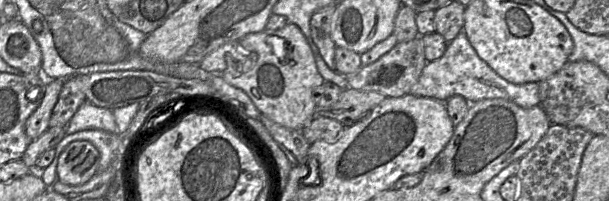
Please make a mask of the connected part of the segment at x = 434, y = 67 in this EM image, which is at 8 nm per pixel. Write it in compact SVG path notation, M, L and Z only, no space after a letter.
M462 31L452 42L448 43L447 49L440 59L426 63L420 78L409 94L433 98L441 102L446 102L453 96L461 96L469 104L482 100L504 99L519 107L529 109L540 106L539 92L539 83L515 85L500 77L478 56Z

